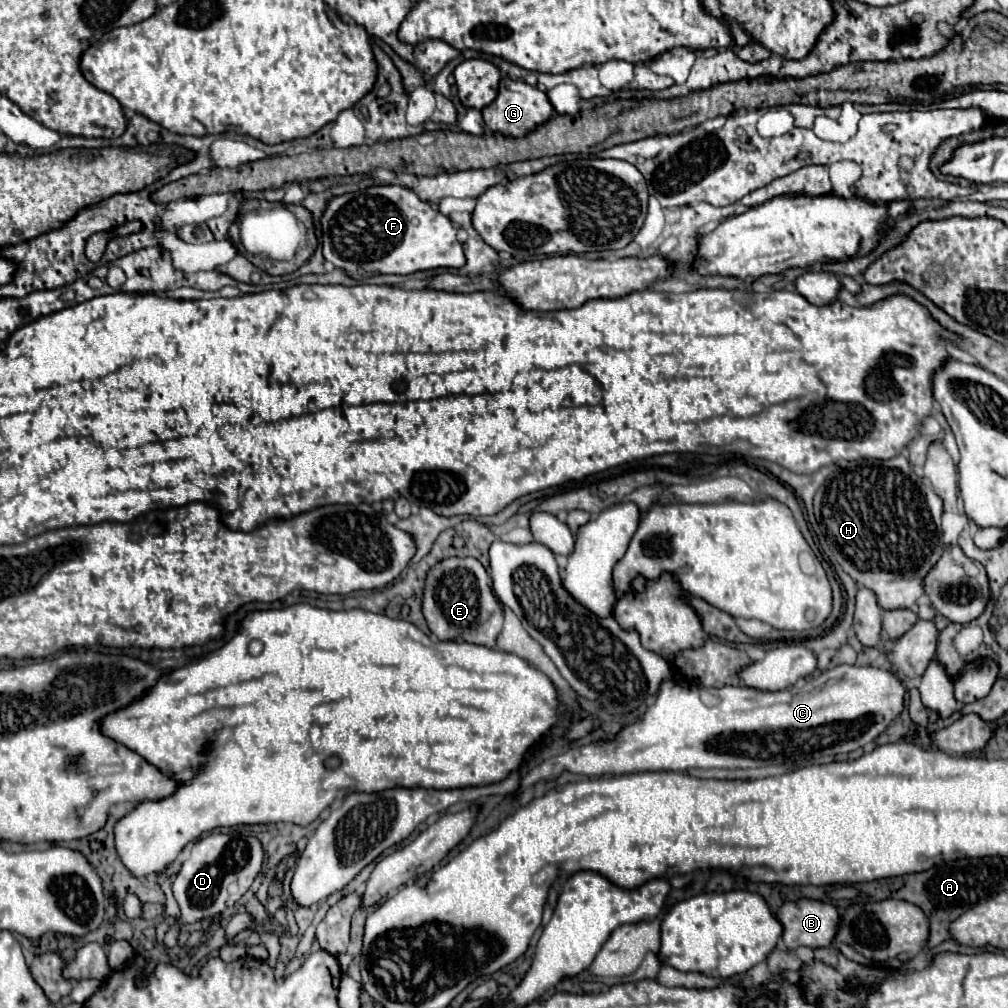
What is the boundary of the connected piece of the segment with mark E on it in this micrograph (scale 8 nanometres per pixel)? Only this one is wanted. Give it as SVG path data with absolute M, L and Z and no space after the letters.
M472 557L442 559L430 567L424 585L422 613L430 631L442 641L466 641L494 647L502 631L502 605L494 595L492 579L486 567Z

